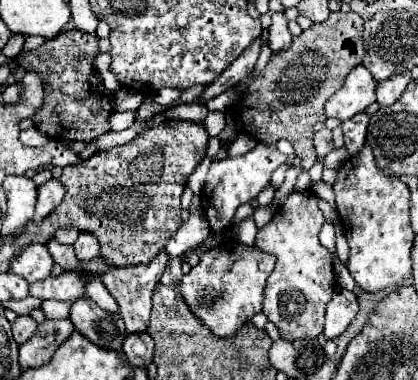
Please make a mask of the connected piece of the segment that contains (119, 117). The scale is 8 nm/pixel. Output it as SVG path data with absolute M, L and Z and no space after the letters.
M128 110L128 112L114 112L110 116L110 128L112 130L124 130L128 126L132 126L132 122L136 120L136 110Z

